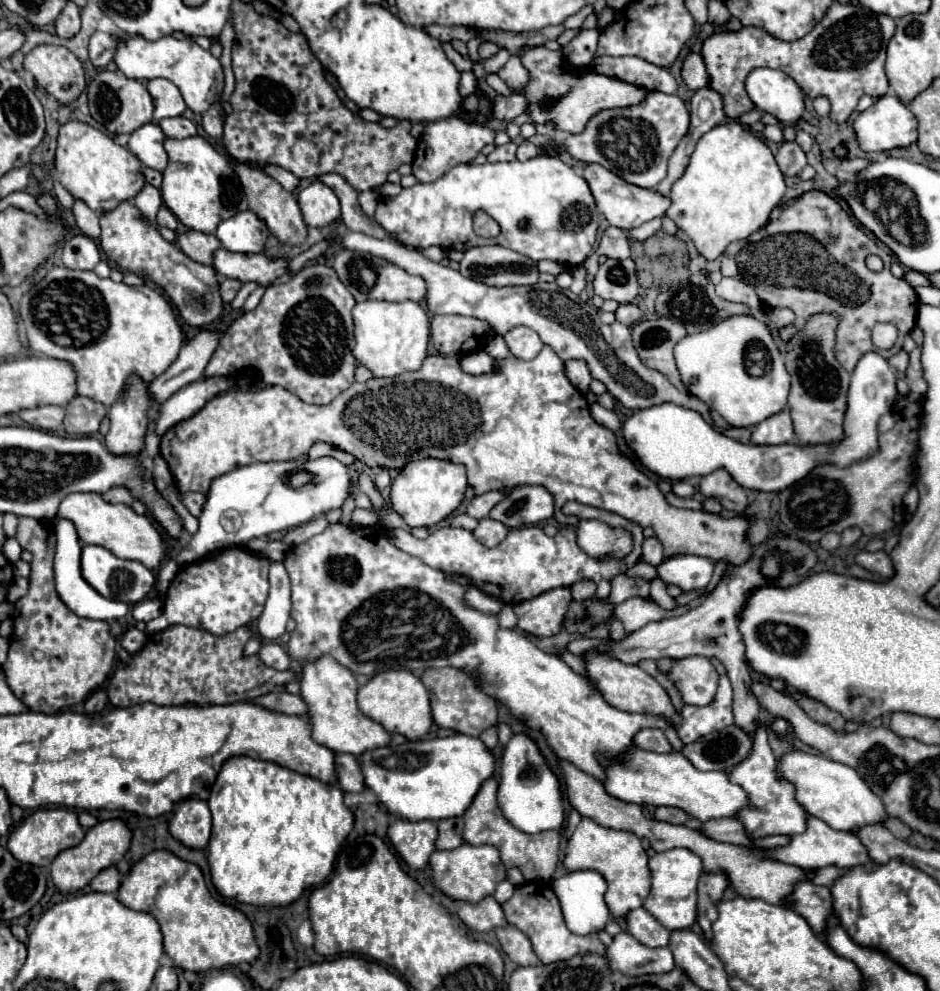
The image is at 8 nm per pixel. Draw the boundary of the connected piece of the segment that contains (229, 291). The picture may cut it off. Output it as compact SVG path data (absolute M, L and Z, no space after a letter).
M221 278L219 280L219 290L221 290L221 298L223 302L231 302L235 298L235 294L239 292L239 288L243 286L239 280L231 280L231 278Z

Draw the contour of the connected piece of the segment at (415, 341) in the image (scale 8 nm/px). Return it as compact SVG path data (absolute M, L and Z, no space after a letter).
M365 300L357 302L353 308L355 320L355 348L353 354L359 364L367 366L373 376L393 378L403 372L415 372L427 356L429 344L429 318L425 310L413 302L381 302Z

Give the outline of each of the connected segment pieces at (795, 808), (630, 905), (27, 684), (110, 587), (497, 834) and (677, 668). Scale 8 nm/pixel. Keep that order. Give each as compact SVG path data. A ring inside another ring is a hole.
M759 726L753 734L753 752L729 772L731 782L739 784L747 792L749 808L739 810L735 818L743 824L745 834L751 840L757 840L763 836L779 836L779 834L795 836L805 832L805 822L807 822L807 812L795 800L795 788L787 780L777 780L777 772L775 772L777 760L771 752L767 736L769 736L769 728Z
M583 818L567 842L563 866L567 872L595 870L603 874L607 882L605 902L615 918L623 918L629 910L643 906L645 898L649 896L651 880L647 868L647 854L641 846L641 840L633 832L603 828L591 818Z
M19 518L19 528L17 528L17 542L21 548L33 552L31 560L31 584L29 592L19 598L13 604L13 624L15 632L11 636L11 646L9 646L9 656L7 662L3 664L5 680L11 688L11 692L33 712L45 712L45 714L55 714L65 706L73 706L83 702L89 694L99 690L115 662L115 638L109 634L109 624L101 620L87 620L71 610L61 602L61 598L55 592L55 582L53 582L53 554L55 554L55 532L49 526L43 526L35 518ZM35 654L41 654L41 658L35 658Z
M83 546L81 574L101 596L109 600L119 600L125 604L135 604L143 600L149 594L149 590L155 586L155 574L149 568L145 568L141 562L121 560L103 546Z
M491 776L483 782L479 792L475 794L471 806L465 810L463 820L463 840L467 844L491 844L501 852L501 862L505 868L517 866L523 872L523 878L529 882L549 882L551 874L555 870L555 864L559 860L559 834L555 830L539 832L539 834L525 834L517 828L513 828L501 814L497 806L497 776Z
M689 656L683 660L675 660L673 670L669 672L669 680L677 684L685 704L709 706L715 700L719 674L709 658Z

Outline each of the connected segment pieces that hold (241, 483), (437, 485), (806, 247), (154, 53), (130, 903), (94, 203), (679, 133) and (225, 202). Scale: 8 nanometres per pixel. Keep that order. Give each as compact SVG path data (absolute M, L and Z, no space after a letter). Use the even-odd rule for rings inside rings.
M331 456L317 458L317 460L303 460L301 464L299 462L255 462L255 464L239 466L235 470L211 480L207 500L205 500L201 516L199 516L199 532L191 538L189 546L185 546L179 552L177 562L181 566L185 566L185 564L201 560L203 556L207 556L213 550L227 548L227 546L243 546L249 540L255 540L259 536L267 536L267 534L281 532L287 528L297 528L321 514L325 514L327 510L341 508L349 496L349 488L351 488L351 480L347 476L347 466L343 466L339 460L335 460ZM297 472L305 472L307 478L301 480L295 488L291 484L291 476Z
M423 458L411 460L397 474L391 484L391 506L395 512L403 516L403 520L413 526L435 526L443 518L447 518L465 498L467 490L467 474L463 464L455 464L439 458Z
M811 190L811 192L805 192L803 196L799 196L795 200L785 202L783 208L781 208L779 218L771 220L759 232L751 234L749 238L743 238L739 242L731 242L731 246L727 246L727 250L723 254L721 274L751 284L755 288L757 296L769 308L791 308L795 312L795 316L797 316L795 326L789 326L789 328L781 330L781 338L785 342L791 340L807 324L807 318L811 318L813 314L821 314L821 312L839 314L837 336L835 336L835 358L839 360L839 364L847 372L853 372L853 368L859 362L859 358L863 354L867 354L867 352L879 352L883 358L891 358L893 354L897 354L901 350L905 334L915 326L915 316L917 316L917 308L919 308L917 294L915 294L915 290L905 280L895 278L889 272L889 266L891 266L891 256L887 252L883 252L863 232L863 228L857 226L857 222L841 208L839 200L831 198L825 192ZM829 236L837 236L837 244L829 244L827 242ZM869 254L877 254L885 262L885 268L881 272L871 272L865 266L865 258ZM779 288L799 288L799 292L803 292L803 294L797 294L797 296L779 296ZM877 322L889 322L889 324L897 326L899 338L897 338L897 342L895 342L893 348L879 350L871 342L871 330L873 330L873 326Z
M119 34L113 62L117 64L121 74L133 80L153 80L153 78L171 80L179 88L187 108L191 108L197 114L203 114L211 104L215 104L223 92L223 68L219 60L209 50L203 50L197 42L193 42L193 38L177 40L173 36L163 36L151 42L145 40L143 36Z
M155 850L139 860L121 882L117 898L127 908L147 912L159 922L165 952L177 968L201 974L213 968L251 964L259 956L259 946L245 914L215 900L207 890L199 866L167 850Z
M67 122L61 126L55 156L55 176L73 194L73 198L83 200L95 212L115 210L119 202L135 198L145 186L139 158L135 158L135 154L131 154L127 148L115 144L101 130L83 122Z
M649 92L647 98L635 106L601 110L591 116L583 132L565 136L563 148L583 164L601 164L629 184L655 188L665 178L667 160L687 130L689 110L683 100L679 96Z
M165 138L163 146L169 156L169 164L163 170L163 202L187 228L211 234L221 220L247 210L247 198L231 166L231 160L221 156L205 138Z

